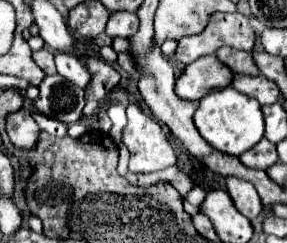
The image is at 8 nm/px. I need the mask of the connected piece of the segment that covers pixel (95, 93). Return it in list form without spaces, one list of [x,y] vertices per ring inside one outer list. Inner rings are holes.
[[[88,57],[86,63],[92,75],[92,81],[86,89],[86,111],[82,115],[92,117],[96,109],[102,105],[102,101],[108,97],[108,93],[118,85],[120,73],[110,63],[104,63],[104,59],[98,59],[98,57]]]

